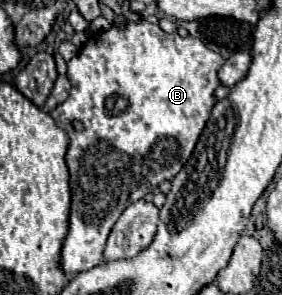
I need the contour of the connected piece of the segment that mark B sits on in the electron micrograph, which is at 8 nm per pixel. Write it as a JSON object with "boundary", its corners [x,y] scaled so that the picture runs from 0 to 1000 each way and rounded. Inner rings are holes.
{"boundary":[[[454,61],[433,95],[397,81],[383,102],[326,115],[298,163],[241,210],[234,258],[255,278],[248,325],[177,373],[191,414],[248,461],[234,556],[248,576],[255,712],[248,780],[213,881],[234,929],[277,929],[348,902],[362,888],[376,807],[440,705],[511,671],[567,610],[617,610],[645,576],[766,353],[759,312],[780,292],[773,244],[787,210],[794,197],[745,169],[709,129],[645,129],[631,108],[589,115],[560,81],[518,68],[468,75]],[[262,407],[298,420],[298,447],[255,434]]]}

